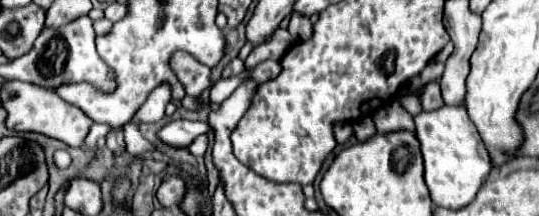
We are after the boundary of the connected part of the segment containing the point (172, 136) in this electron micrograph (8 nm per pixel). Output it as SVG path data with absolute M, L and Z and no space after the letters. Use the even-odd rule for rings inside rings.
M173 120L169 122L167 126L163 126L159 130L159 138L167 144L173 144L173 146L189 146L189 142L197 136L197 134L203 134L203 132L211 132L213 128L205 122L187 122L187 120Z

